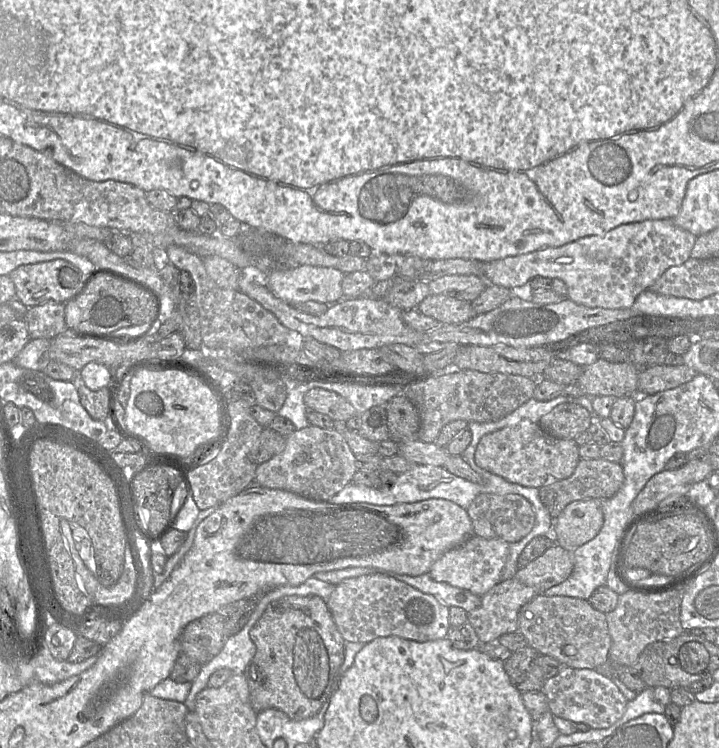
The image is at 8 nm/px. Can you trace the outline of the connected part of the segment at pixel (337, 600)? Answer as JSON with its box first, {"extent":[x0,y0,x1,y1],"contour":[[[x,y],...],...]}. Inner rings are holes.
{"extent":[326,574,450,643],"contour":[[[383,574],[343,580],[335,586],[326,604],[345,642],[368,643],[387,636],[426,642],[445,638],[450,627],[448,606],[430,594]]]}

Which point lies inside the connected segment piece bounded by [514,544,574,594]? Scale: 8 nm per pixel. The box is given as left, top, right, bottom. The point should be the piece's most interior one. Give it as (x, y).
(555, 565)

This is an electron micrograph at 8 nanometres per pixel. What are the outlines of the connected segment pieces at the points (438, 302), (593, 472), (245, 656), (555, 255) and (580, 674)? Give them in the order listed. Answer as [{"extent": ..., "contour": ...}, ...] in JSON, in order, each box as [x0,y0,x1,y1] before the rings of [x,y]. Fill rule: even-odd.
[{"extent":[417,294,476,324],"contour":[[[429,294],[417,309],[439,323],[460,324],[476,316],[471,302],[453,294]]]},{"extent":[539,458,624,520],"contour":[[[603,458],[580,459],[573,474],[563,480],[546,484],[539,488],[540,500],[555,520],[564,508],[573,501],[584,499],[607,499],[614,496],[624,483],[624,472],[621,463]]]},{"extent":[184,622,256,711],"contour":[[[249,622],[236,634],[229,637],[221,651],[208,663],[202,665],[198,676],[192,681],[191,689],[184,702],[188,711],[195,711],[197,695],[206,687],[210,676],[221,668],[227,668],[233,674],[244,674],[248,664],[256,653],[256,646],[248,635]]]},{"extent":[482,219,696,309],"contour":[[[647,219],[621,224],[604,235],[585,236],[563,245],[483,262],[482,276],[488,284],[509,288],[514,293],[524,291],[527,283],[536,276],[559,278],[566,283],[567,297],[577,304],[608,309],[631,308],[638,295],[650,288],[668,268],[681,265],[690,258],[696,237],[675,225],[672,219]]]},{"extent":[542,667,628,728],"contour":[[[563,667],[560,672],[548,678],[542,688],[554,716],[574,723],[584,723],[590,728],[606,728],[623,715],[628,700],[612,681],[611,677],[596,669]]]}]

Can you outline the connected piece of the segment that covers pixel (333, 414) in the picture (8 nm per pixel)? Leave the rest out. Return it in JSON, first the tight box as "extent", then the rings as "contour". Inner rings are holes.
{"extent":[304,388,356,421],"contour":[[[313,388],[307,391],[304,404],[308,410],[325,414],[333,421],[346,421],[356,415],[356,410],[349,401],[325,389]]]}

